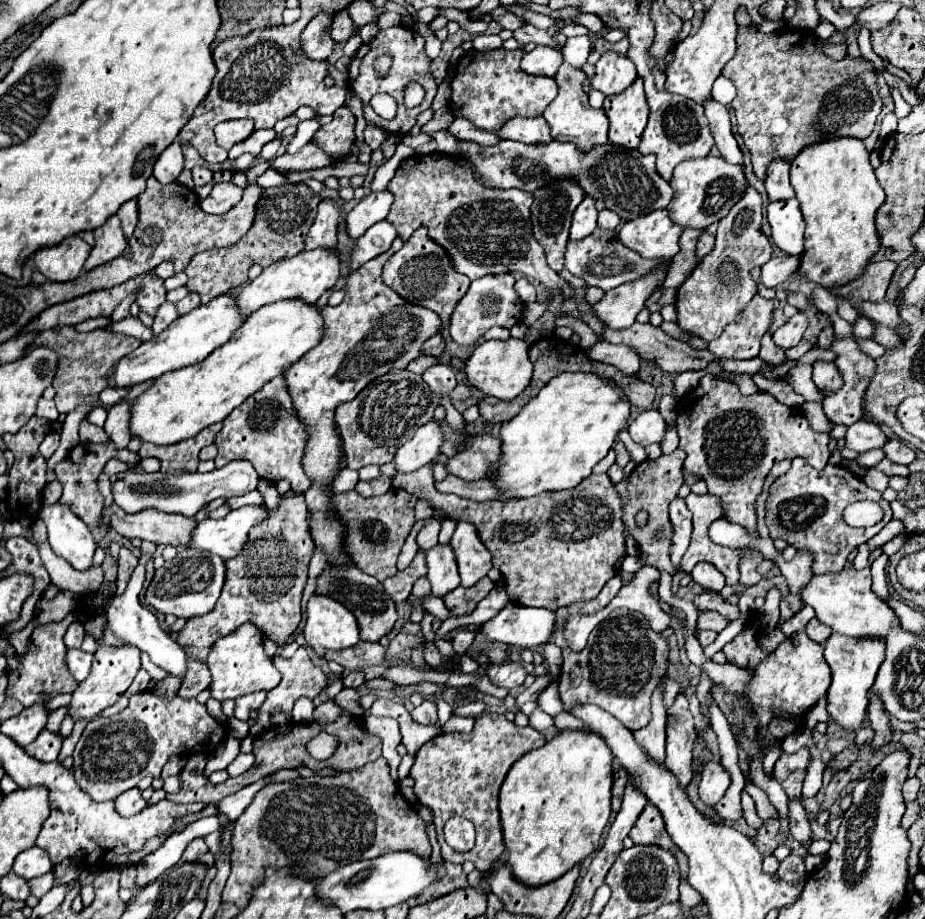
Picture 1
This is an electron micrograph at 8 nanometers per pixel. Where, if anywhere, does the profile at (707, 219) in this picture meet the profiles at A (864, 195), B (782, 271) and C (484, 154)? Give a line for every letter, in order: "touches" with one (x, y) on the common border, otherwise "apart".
A: apart
B: apart
C: touches (672, 194)

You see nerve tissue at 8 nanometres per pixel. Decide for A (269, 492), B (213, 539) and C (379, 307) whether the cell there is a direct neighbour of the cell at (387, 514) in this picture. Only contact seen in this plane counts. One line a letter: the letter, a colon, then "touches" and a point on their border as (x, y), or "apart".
A: apart
B: apart
C: touches (346, 528)

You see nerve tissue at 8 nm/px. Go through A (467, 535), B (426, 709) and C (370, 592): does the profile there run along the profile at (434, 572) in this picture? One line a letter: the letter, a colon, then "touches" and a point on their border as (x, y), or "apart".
A: touches (455, 563)
B: apart
C: apart

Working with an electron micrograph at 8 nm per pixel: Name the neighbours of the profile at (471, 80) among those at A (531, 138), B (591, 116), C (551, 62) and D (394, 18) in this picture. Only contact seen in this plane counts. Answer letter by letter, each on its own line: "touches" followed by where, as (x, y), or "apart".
A: touches (518, 116)
B: touches (554, 98)
C: touches (526, 72)
D: apart

